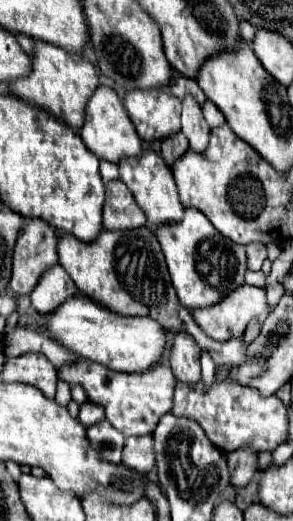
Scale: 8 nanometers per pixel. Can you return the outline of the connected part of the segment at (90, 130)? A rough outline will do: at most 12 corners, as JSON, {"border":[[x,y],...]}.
{"border":[[97,88],[79,136],[97,158],[141,156],[123,102]]}

